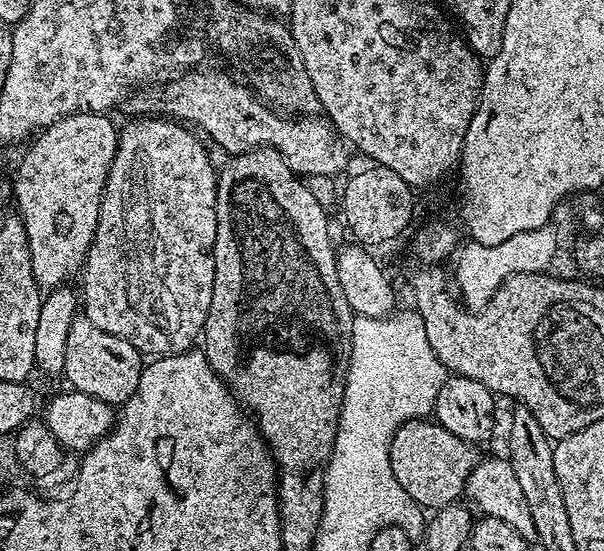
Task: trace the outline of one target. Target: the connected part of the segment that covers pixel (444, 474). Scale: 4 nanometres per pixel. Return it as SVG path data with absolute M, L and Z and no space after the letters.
M429 418L408 420L391 438L391 471L423 510L436 510L458 503L466 491L468 476L479 461L478 449L455 438L451 430Z

